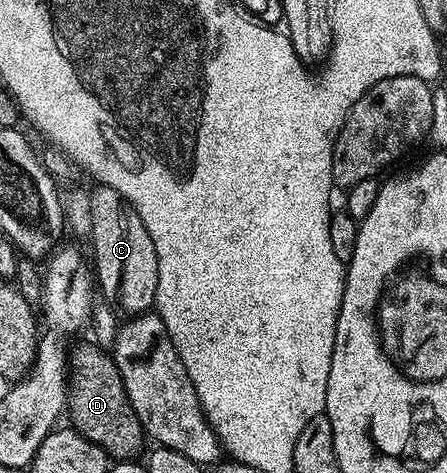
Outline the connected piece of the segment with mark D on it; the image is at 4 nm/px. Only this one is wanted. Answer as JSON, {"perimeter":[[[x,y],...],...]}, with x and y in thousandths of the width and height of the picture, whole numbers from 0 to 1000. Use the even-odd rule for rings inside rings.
{"perimeter":[[[215,732],[177,738],[170,734],[159,748],[159,780],[152,799],[150,879],[163,886],[159,896],[168,911],[186,926],[213,934],[213,943],[228,947],[246,966],[295,966],[289,962],[313,943],[315,930],[320,932],[320,907],[302,867],[293,858],[293,850],[284,841],[280,818],[275,816],[275,799],[266,791],[262,770],[253,763],[251,751]]]}

